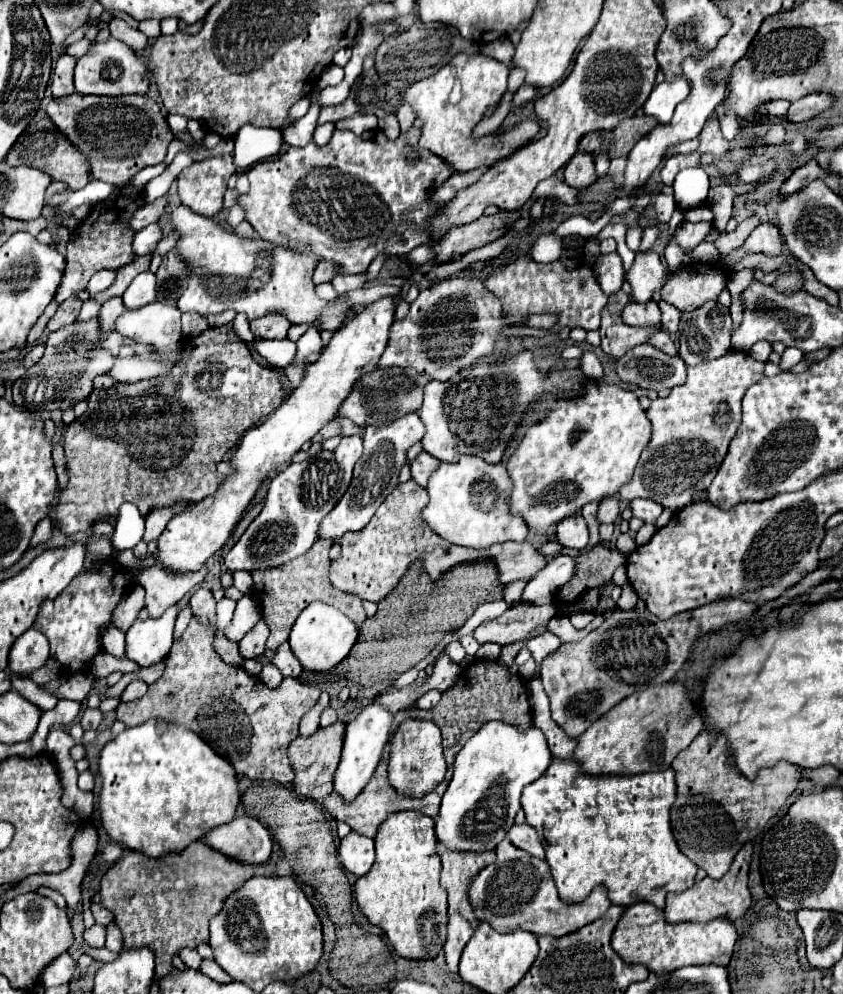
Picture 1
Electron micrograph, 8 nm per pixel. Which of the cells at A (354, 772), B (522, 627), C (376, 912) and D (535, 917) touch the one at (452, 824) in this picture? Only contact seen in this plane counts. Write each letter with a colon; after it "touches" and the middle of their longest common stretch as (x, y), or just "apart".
A: apart
B: apart
C: touches (435, 830)
D: touches (500, 843)

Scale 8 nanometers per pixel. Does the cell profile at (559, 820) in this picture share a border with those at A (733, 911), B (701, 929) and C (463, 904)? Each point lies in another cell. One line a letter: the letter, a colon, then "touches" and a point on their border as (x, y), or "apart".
A: touches (675, 893)
B: touches (647, 903)
C: apart

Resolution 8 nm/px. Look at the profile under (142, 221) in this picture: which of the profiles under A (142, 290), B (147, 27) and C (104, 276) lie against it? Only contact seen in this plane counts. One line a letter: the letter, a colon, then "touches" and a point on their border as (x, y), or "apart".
A: apart
B: apart
C: apart

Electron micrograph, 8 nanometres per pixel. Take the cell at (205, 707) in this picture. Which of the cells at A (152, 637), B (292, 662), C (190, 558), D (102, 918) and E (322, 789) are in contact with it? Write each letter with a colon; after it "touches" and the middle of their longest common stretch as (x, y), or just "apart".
A: touches (169, 650)
B: touches (292, 676)
C: apart
D: apart
E: touches (290, 761)

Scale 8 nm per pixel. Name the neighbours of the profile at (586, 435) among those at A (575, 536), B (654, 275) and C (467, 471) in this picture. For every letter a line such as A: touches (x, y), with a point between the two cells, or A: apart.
A: touches (563, 518)
B: apart
C: touches (509, 501)

